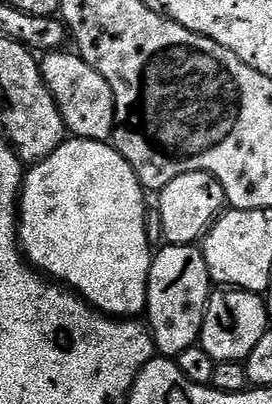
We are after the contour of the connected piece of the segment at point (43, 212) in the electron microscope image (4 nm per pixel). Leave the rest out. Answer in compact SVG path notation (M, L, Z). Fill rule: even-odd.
M67 139L53 151L44 161L36 161L26 170L23 178L23 188L19 194L19 247L24 257L38 272L46 275L52 282L58 283L76 293L100 313L107 314L112 319L135 319L147 308L147 280L151 270L153 247L145 235L145 215L149 208L148 202L143 202L145 190L137 179L133 167L115 148L114 144L105 141L84 141L82 139Z

